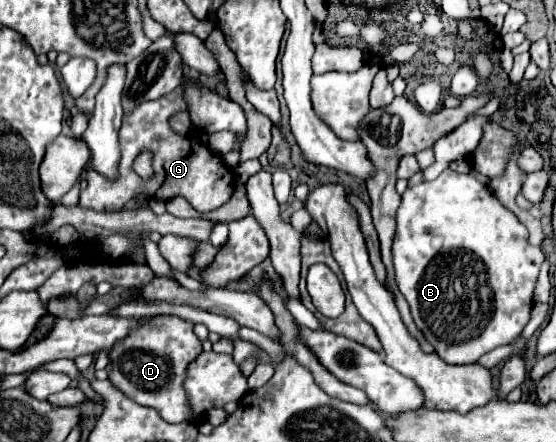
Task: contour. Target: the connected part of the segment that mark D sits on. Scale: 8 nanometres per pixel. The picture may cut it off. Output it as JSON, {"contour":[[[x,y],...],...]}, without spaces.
{"contour":[[[163,316],[155,322],[159,326],[141,326],[113,346],[107,366],[109,380],[133,402],[155,408],[165,422],[199,424],[199,418],[193,416],[193,410],[189,410],[189,398],[185,396],[183,384],[185,370],[201,354],[201,340],[193,332],[193,322],[177,316]]]}

